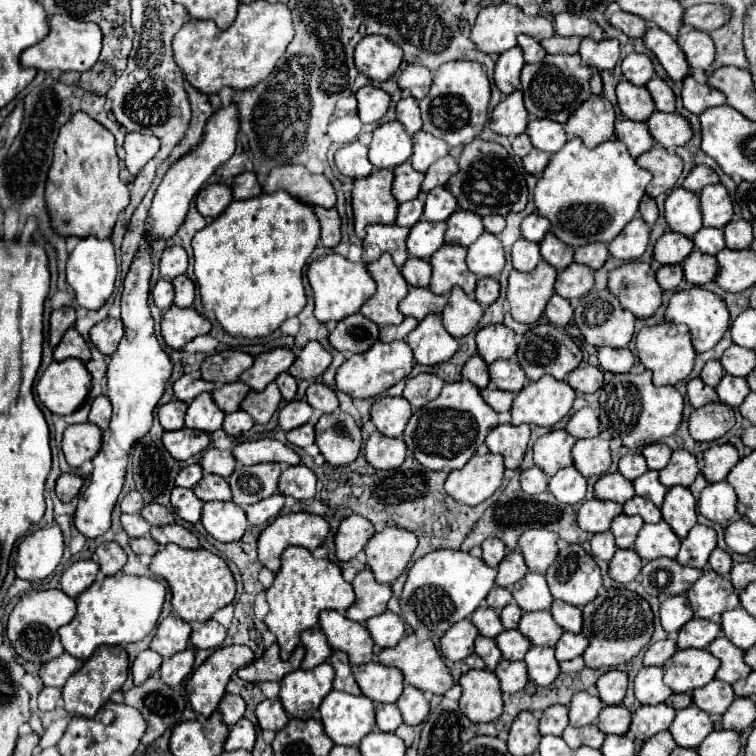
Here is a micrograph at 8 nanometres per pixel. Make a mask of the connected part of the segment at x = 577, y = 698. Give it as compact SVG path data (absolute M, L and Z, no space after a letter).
M577 692L569 704L569 720L571 726L587 726L593 724L603 708L603 702L597 696L591 696L587 692Z

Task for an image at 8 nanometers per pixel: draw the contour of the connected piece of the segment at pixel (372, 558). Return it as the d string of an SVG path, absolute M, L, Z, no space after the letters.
M387 526L375 532L375 536L365 544L367 566L375 574L377 582L391 584L411 562L415 548L417 536L413 532L397 526Z

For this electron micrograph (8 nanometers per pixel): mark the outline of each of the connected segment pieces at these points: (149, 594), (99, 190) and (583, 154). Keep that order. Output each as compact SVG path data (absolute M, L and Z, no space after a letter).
M101 576L83 594L77 596L75 618L59 628L61 644L65 652L79 660L87 660L97 646L117 644L127 646L129 642L143 640L157 624L161 606L165 600L165 586L159 580L143 576Z
M75 112L75 116L59 130L53 148L53 164L49 168L45 198L55 232L59 232L61 236L79 238L87 238L89 234L95 238L109 238L119 212L125 210L125 206L129 204L129 188L119 180L119 158L115 152L115 138L103 124L93 118L87 118L85 112Z
M573 138L559 152L551 156L547 170L539 178L535 186L535 208L537 214L545 216L551 222L551 230L555 232L555 236L573 248L591 242L609 244L633 220L639 202L645 194L645 186L649 182L651 182L651 172L637 166L637 162L629 156L629 150L623 142L607 140L597 148L589 150L587 146L583 146L583 142L579 142L579 138Z

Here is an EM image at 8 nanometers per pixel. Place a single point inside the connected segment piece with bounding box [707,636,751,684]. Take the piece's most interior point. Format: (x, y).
(732, 668)

